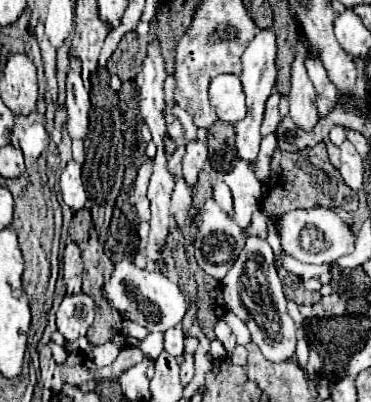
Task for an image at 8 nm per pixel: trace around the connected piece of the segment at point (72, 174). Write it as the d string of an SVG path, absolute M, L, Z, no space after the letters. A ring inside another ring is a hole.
M71 161L61 177L59 177L59 189L61 189L61 197L63 201L73 209L73 211L79 211L85 207L85 201L87 201L87 195L85 195L85 189L83 189L83 183L81 183L81 165Z

